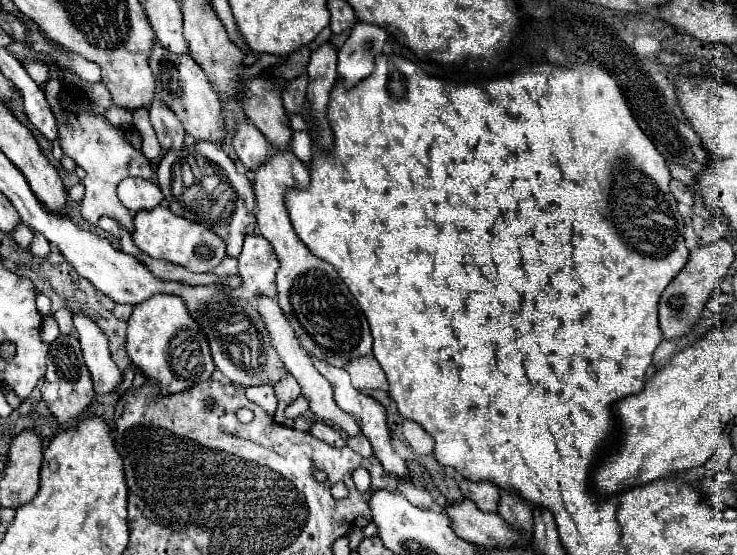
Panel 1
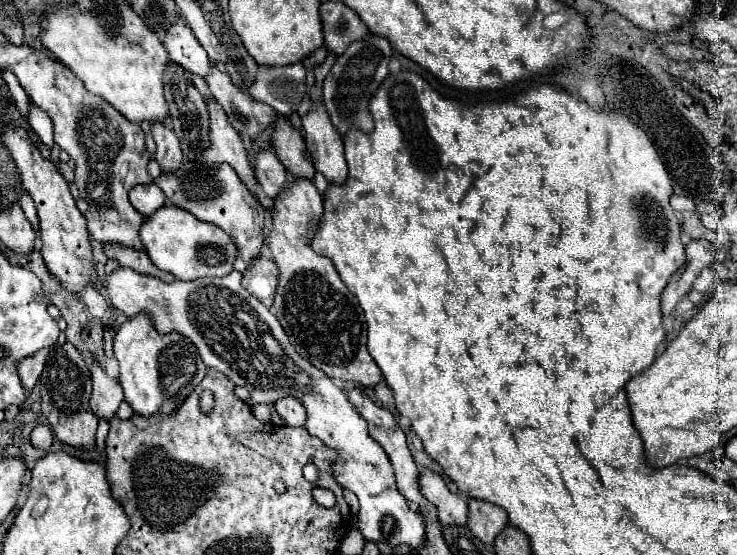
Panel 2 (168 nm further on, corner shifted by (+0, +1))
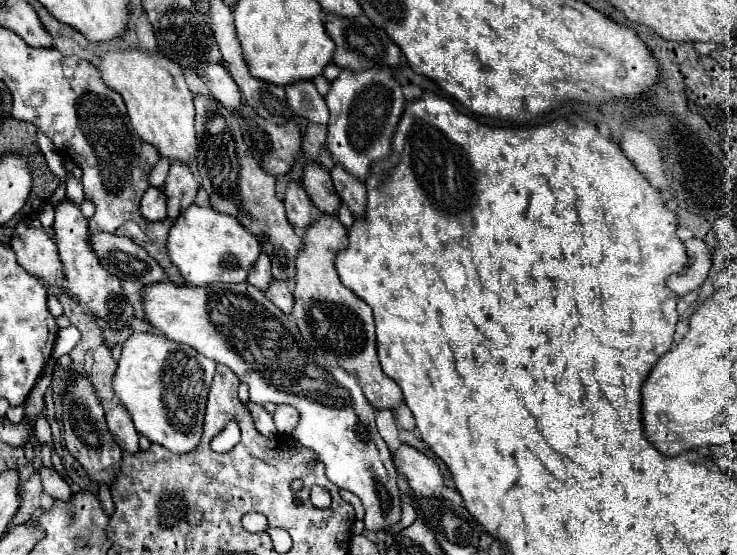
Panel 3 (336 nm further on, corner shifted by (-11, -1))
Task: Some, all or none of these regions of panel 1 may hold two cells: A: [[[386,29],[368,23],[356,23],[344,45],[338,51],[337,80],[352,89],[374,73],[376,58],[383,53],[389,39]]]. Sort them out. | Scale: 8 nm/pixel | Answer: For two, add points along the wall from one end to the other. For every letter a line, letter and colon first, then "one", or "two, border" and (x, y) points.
A: one

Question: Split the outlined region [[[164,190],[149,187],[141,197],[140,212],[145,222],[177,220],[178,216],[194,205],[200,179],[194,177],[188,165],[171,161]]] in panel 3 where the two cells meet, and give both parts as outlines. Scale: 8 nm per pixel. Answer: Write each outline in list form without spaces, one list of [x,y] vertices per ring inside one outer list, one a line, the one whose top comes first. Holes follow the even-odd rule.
[[[171,161],[166,182],[163,185],[169,221],[177,220],[184,210],[195,204],[196,194],[201,188],[200,179],[194,177],[190,167],[178,161]]]
[[[149,187],[141,197],[140,212],[145,222],[161,222],[167,219],[167,198],[164,191]]]

